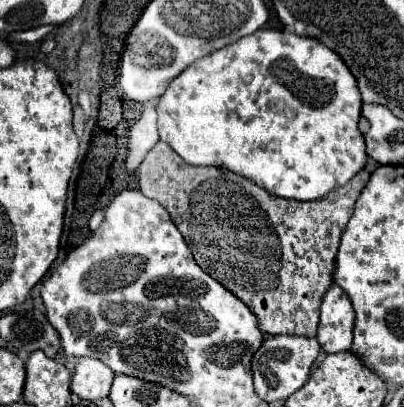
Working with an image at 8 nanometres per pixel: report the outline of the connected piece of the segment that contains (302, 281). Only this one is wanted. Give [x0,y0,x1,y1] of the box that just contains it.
[139,142,369,336]

